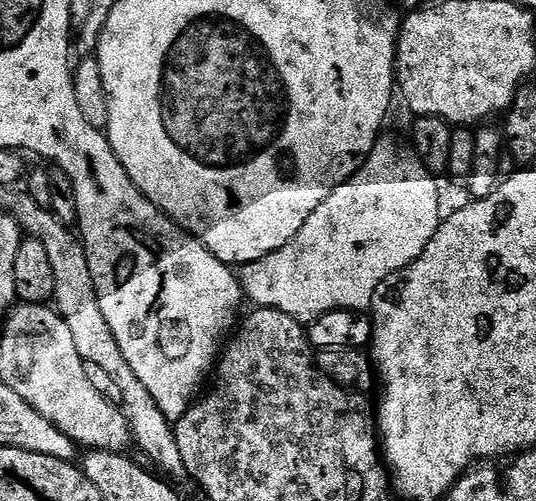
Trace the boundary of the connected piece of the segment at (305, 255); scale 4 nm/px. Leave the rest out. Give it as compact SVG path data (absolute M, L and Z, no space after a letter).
M388 135L381 136L376 146L372 148L372 153L361 165L358 172L349 181L343 181L320 204L318 211L314 211L314 215L310 215L310 219L306 219L302 231L298 231L298 235L294 235L294 239L290 239L290 243L286 243L286 247L282 247L262 259L258 259L254 263L243 266L239 270L238 276L243 296L247 300L249 297L253 301L251 303L253 306L261 309L277 309L301 323L311 323L318 320L322 315L326 315L330 311L338 311L339 309L349 309L351 313L364 313L371 310L374 291L377 287L390 275L400 273L408 268L409 265L414 264L418 259L418 255L422 255L422 251L426 251L426 243L430 243L430 239L434 239L434 231L438 231L442 220L442 212L440 213L440 185L436 181L439 180L420 162L419 156L411 148L400 149L399 143L394 138L388 137Z

